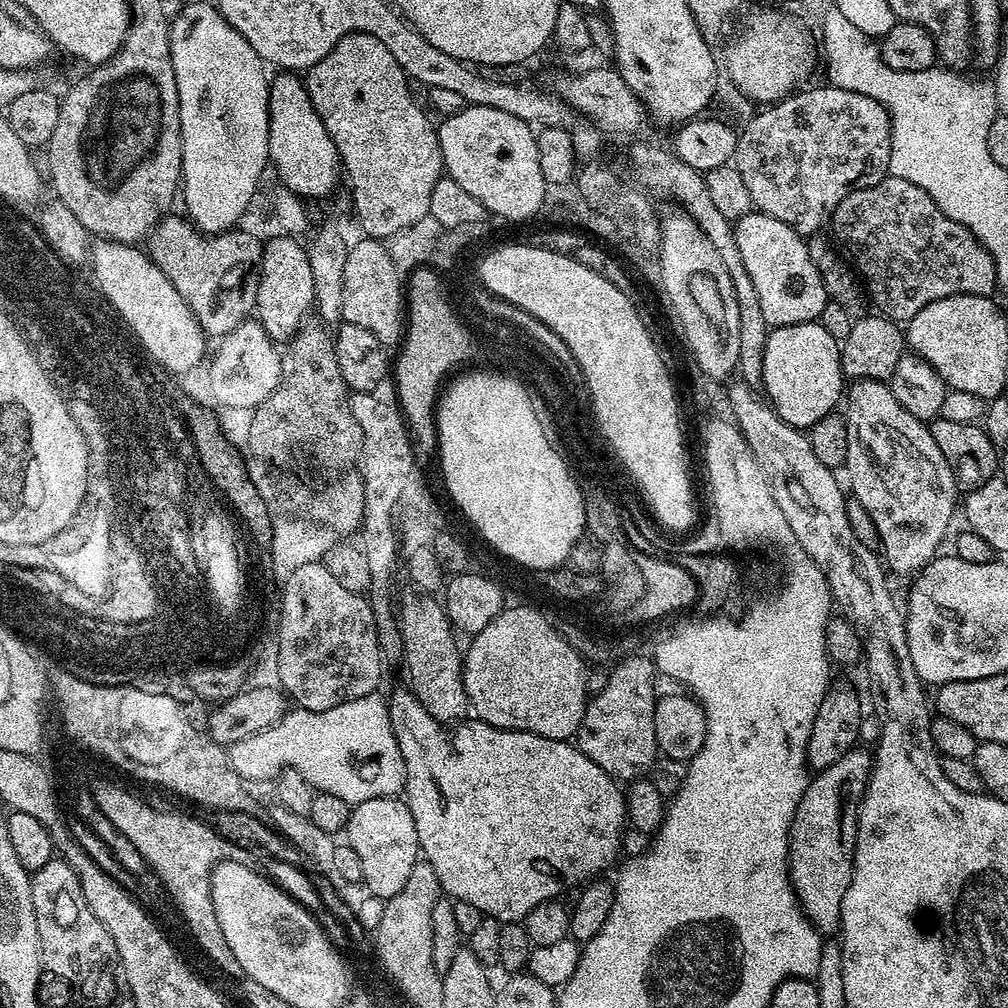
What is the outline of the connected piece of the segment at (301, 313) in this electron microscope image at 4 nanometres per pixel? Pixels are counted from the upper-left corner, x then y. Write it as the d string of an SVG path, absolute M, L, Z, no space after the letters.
M278 234L277 237L263 245L261 251L260 266L256 283L256 307L254 309L256 318L270 334L272 340L286 342L292 339L297 330L307 319L306 314L311 312L315 305L316 294L314 292L314 276L311 273L307 249L300 246L295 237Z

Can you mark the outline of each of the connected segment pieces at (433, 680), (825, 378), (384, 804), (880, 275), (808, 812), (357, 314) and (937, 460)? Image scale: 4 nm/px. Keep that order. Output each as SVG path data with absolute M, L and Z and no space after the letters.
M411 590L398 600L398 619L400 633L404 638L403 661L408 666L407 683L412 693L422 702L422 706L431 716L441 722L460 722L469 715L470 705L464 689L464 666L462 663L462 648L456 645L457 633L448 618L448 609L435 595L419 590Z
M819 322L787 324L769 331L762 388L772 409L787 424L807 430L814 426L814 422L818 422L818 418L833 411L839 400L841 403L846 377L844 371L838 367L839 354L840 344L833 336L826 334Z
M394 796L370 798L370 802L355 805L348 819L346 840L358 854L358 862L362 862L363 887L368 887L367 891L379 896L381 901L406 886L410 870L414 870L422 856L418 830L414 830L414 814L410 814L403 799Z
M891 174L874 186L854 190L834 210L830 221L831 235L842 245L843 251L850 257L869 301L876 303L875 311L889 320L907 322L930 302L938 298L950 298L954 294L974 294L975 296L992 296L997 291L996 271L990 254L970 234L968 228L946 218L942 210L930 198L922 186L906 182Z
M863 747L851 748L834 766L821 768L808 781L808 789L798 802L792 829L788 835L788 875L792 877L792 889L796 892L805 916L821 933L832 934L840 927L840 907L842 898L852 881L852 863L856 852L856 824L860 821L860 801L868 789L868 779L872 777L874 756L871 751L863 752Z
M360 238L348 249L346 274L342 274L342 320L343 323L354 323L370 330L378 342L385 346L396 346L401 343L406 327L406 288L402 283L402 272L396 268L385 245L379 240Z
M857 380L847 389L846 404L847 400L850 446L846 473L848 484L852 487L851 495L862 502L862 506L866 506L866 514L870 514L880 535L880 548L887 567L892 567L900 576L915 577L941 551L940 543L956 512L956 479L942 450L938 450L938 442L934 442L931 427L925 421L914 418L910 410L903 408L885 381Z

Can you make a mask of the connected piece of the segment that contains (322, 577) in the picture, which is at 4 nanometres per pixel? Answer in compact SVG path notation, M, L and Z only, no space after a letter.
M324 563L298 567L289 584L285 604L278 609L278 616L280 629L274 636L274 643L279 647L279 657L275 662L274 676L280 679L279 687L293 705L321 712L342 706L342 702L354 702L354 698L371 696L379 689L376 687L380 684L382 653L371 603L361 593L346 590L346 586L326 570Z

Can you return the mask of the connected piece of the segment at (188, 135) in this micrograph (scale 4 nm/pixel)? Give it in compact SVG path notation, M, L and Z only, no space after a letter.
M188 4L175 17L170 20L168 29L170 34L170 62L174 66L174 82L178 86L178 114L180 115L180 159L182 161L182 200L184 196L184 208L187 219L195 224L198 231L205 234L219 234L235 229L244 219L245 212L249 211L252 199L256 196L256 187L264 176L264 167L269 167L268 158L268 86L270 83L269 73L266 71L264 59L257 54L254 46L226 22L219 7L212 4Z

